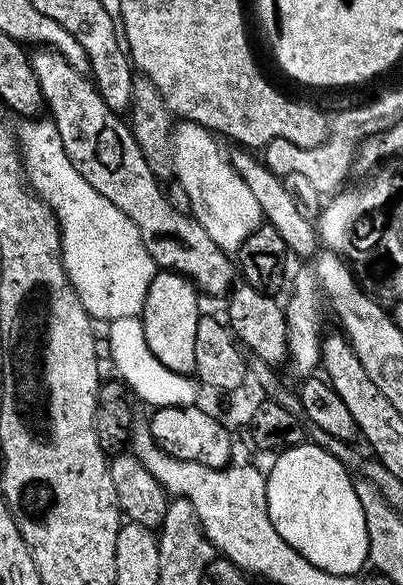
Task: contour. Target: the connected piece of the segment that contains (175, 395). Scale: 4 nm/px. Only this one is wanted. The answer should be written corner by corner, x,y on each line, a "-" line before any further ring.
139,316
123,317
118,322
118,329
120,329
120,343
118,339
118,347
113,348
110,361
117,371
115,374
123,381
133,396
135,394
138,398
150,403
150,406
159,408
193,405
197,402
197,382
191,376
178,374
168,369
152,355
148,343
146,343

